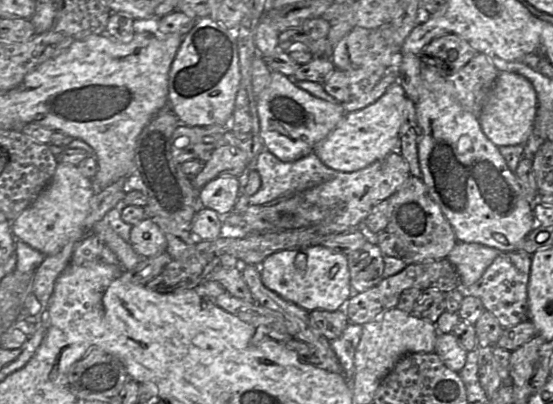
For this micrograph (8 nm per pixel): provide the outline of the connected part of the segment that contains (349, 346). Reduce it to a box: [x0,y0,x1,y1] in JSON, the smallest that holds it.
[329,322,363,380]

